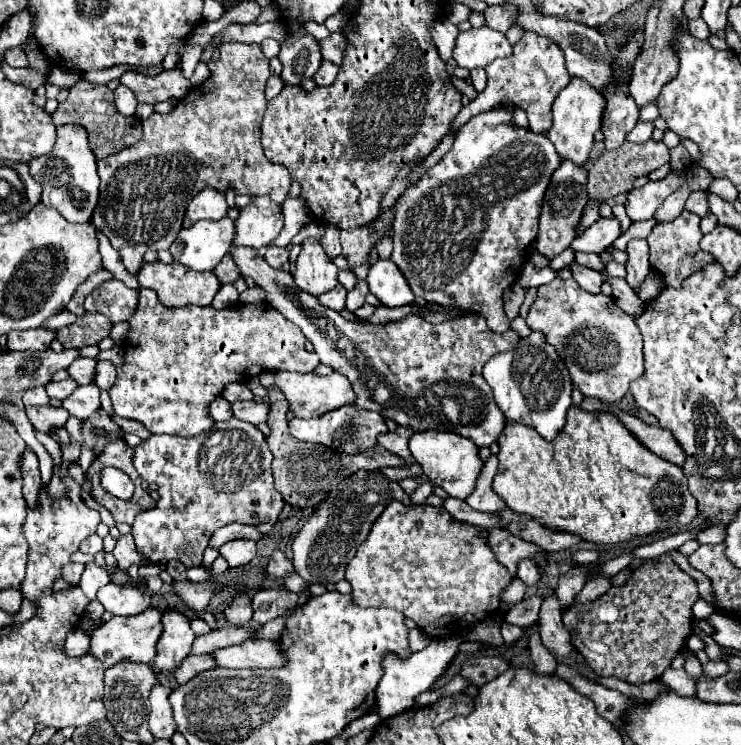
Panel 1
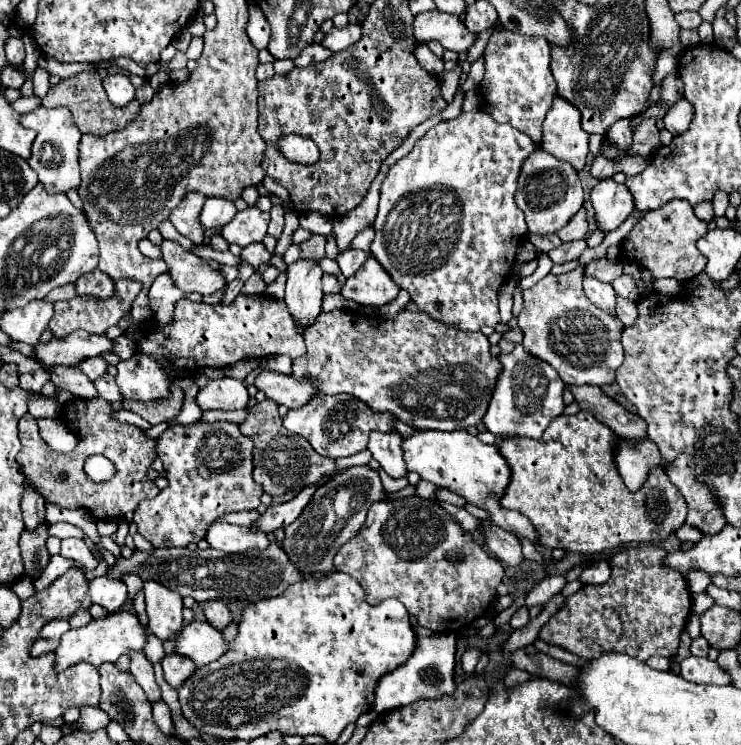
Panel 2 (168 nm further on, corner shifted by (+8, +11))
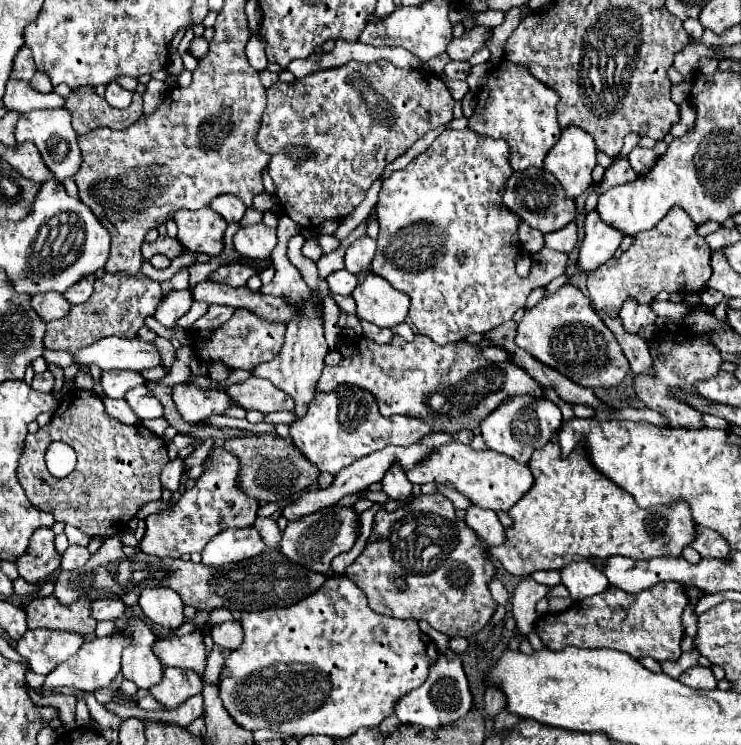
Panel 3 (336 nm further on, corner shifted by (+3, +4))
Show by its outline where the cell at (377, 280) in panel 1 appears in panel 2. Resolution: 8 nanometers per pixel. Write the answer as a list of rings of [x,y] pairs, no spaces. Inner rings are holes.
[[[369,257],[361,269],[347,279],[345,287],[341,289],[341,295],[347,299],[357,301],[359,305],[385,305],[393,301],[399,293],[399,285],[391,281],[391,275],[381,269],[379,261],[375,257]]]

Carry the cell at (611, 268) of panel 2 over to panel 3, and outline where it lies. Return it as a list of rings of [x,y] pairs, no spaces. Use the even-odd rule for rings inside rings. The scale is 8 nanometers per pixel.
[[[672,208],[656,228],[634,236],[634,244],[622,252],[620,258],[612,258],[594,274],[588,274],[588,292],[594,310],[616,318],[628,298],[634,298],[638,304],[650,304],[662,290],[682,294],[702,292],[712,276],[710,256],[712,250],[706,240],[696,234],[692,218],[682,208]]]

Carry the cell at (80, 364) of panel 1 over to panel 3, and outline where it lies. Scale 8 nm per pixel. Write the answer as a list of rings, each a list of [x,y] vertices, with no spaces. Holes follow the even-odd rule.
[[[104,372],[102,374],[102,388],[104,394],[110,398],[124,398],[128,390],[142,386],[146,380],[140,372]]]

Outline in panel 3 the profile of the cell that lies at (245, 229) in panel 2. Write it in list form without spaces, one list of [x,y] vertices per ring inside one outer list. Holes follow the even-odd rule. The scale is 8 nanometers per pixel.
[[[266,224],[246,226],[236,232],[234,248],[240,256],[246,258],[268,258],[276,246],[276,230],[268,228]]]

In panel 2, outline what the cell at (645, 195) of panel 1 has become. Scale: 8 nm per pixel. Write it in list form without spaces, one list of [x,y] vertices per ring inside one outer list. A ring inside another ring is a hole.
[[[611,177],[599,181],[591,191],[591,201],[597,213],[597,225],[609,233],[617,229],[635,209],[635,199],[625,183],[615,183]]]

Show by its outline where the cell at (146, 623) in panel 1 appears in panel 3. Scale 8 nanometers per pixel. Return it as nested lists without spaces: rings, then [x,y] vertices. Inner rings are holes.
[[[120,632],[116,636],[96,638],[96,640],[88,642],[88,644],[82,644],[74,658],[68,658],[64,664],[56,666],[56,670],[52,670],[46,676],[44,688],[52,690],[52,688],[70,686],[70,688],[86,690],[86,692],[96,692],[100,688],[108,688],[110,682],[120,674],[120,656],[122,656],[122,650],[124,650],[124,636],[120,636]]]

